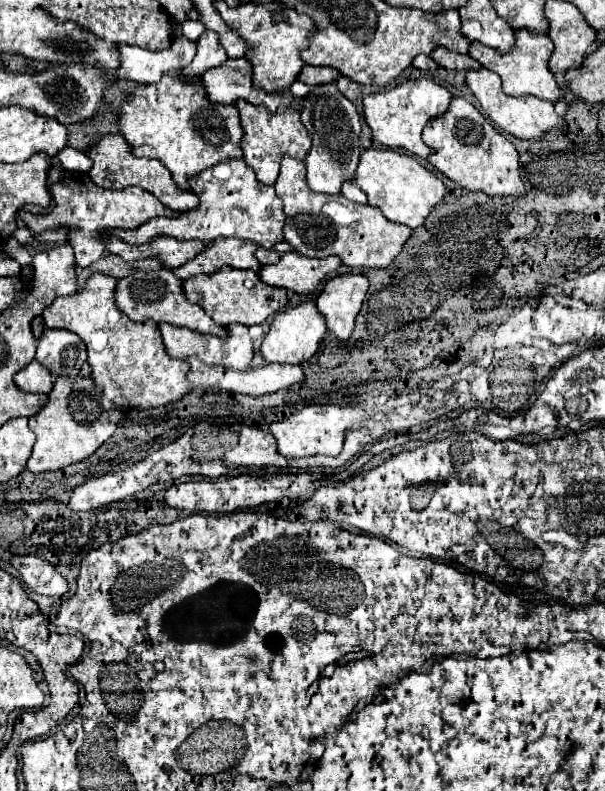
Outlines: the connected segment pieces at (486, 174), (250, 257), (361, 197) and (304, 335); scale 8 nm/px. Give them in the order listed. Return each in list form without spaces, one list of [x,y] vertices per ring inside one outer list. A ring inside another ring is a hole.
[[[454,97],[446,115],[432,119],[422,133],[428,147],[434,147],[434,155],[428,163],[436,167],[444,177],[452,179],[468,191],[482,191],[488,197],[522,197],[526,195],[520,179],[518,151],[514,145],[500,135],[492,123],[466,99]]]
[[[216,239],[212,245],[202,251],[194,261],[188,261],[182,269],[174,269],[174,275],[178,275],[182,281],[196,277],[196,275],[210,275],[220,271],[222,267],[234,267],[234,269],[252,269],[258,271],[260,263],[254,257],[256,245],[250,241],[240,239]]]
[[[344,183],[342,185],[342,195],[346,197],[346,199],[350,199],[350,201],[354,201],[354,203],[366,203],[366,195],[360,191],[360,187],[356,185],[356,183]]]
[[[306,301],[300,303],[294,309],[282,311],[274,317],[274,321],[270,323],[270,331],[266,333],[262,345],[260,345],[260,353],[266,359],[266,363],[292,363],[292,365],[300,365],[304,361],[308,361],[310,357],[316,355],[322,337],[326,333],[326,325],[324,325],[324,317],[320,315],[320,311],[316,309],[314,301]]]

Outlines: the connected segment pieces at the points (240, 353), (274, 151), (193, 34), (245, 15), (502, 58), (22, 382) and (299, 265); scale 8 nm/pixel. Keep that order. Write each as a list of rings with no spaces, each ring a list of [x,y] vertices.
[[[162,323],[160,329],[162,329],[162,343],[166,347],[166,353],[172,359],[188,359],[194,355],[208,365],[222,365],[222,367],[236,369],[236,371],[246,371],[250,367],[254,351],[252,351],[252,339],[248,335],[246,325],[240,325],[240,323],[228,325],[228,331],[230,331],[228,339],[218,339],[218,337],[204,335],[204,333],[194,333],[190,329],[178,329],[178,327],[166,325],[166,323]]]
[[[238,101],[236,107],[240,109],[242,127],[244,127],[244,139],[242,139],[244,161],[254,169],[260,183],[264,185],[276,183],[280,173],[280,161],[284,155],[290,155],[292,159],[298,159],[298,161],[306,159],[312,139],[300,121],[298,109],[288,107],[288,109],[278,109],[278,113],[268,113],[264,107],[254,107],[246,101]]]
[[[188,19],[188,21],[184,21],[184,35],[188,37],[188,39],[192,39],[192,41],[196,41],[202,33],[204,33],[204,25],[200,23],[200,21],[194,21],[194,19]]]
[[[272,1],[270,5],[250,3],[240,7],[240,35],[254,45],[254,49],[248,51],[248,59],[254,65],[254,87],[262,87],[268,93],[278,93],[290,87],[304,67],[300,53],[310,45],[310,37],[314,33],[316,25],[310,17],[280,1]]]
[[[520,29],[520,31],[516,31],[516,47],[510,53],[500,53],[496,49],[480,45],[478,41],[472,41],[468,55],[472,59],[476,59],[482,67],[486,67],[486,69],[500,75],[502,89],[504,89],[506,95],[512,95],[512,97],[534,95],[538,99],[558,103],[564,93],[562,93],[562,89],[558,87],[554,75],[548,69],[548,61],[550,61],[552,51],[554,51],[554,45],[552,45],[548,35],[532,35],[526,29]]]
[[[32,361],[22,371],[16,373],[14,383],[26,393],[50,393],[52,391],[52,375],[46,373],[38,361]]]
[[[298,251],[284,253],[276,265],[266,265],[258,271],[260,279],[272,287],[282,287],[300,295],[310,295],[320,283],[338,275],[342,261],[338,257],[308,259]]]

